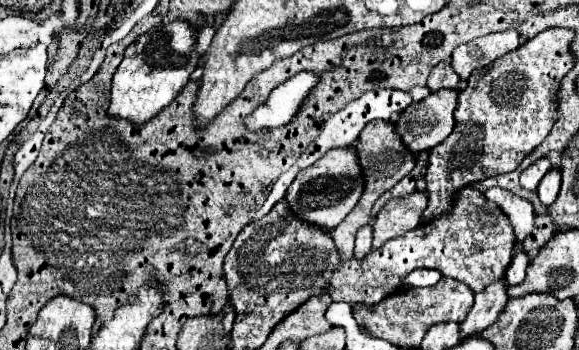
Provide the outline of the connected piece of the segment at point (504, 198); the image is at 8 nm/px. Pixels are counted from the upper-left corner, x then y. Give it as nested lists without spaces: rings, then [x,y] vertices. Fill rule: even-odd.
[[[498,186],[488,188],[484,192],[484,196],[488,200],[496,202],[508,214],[508,218],[514,226],[514,234],[516,234],[518,242],[524,240],[532,232],[532,228],[534,228],[534,204],[532,202],[512,194],[506,188],[498,188]]]

